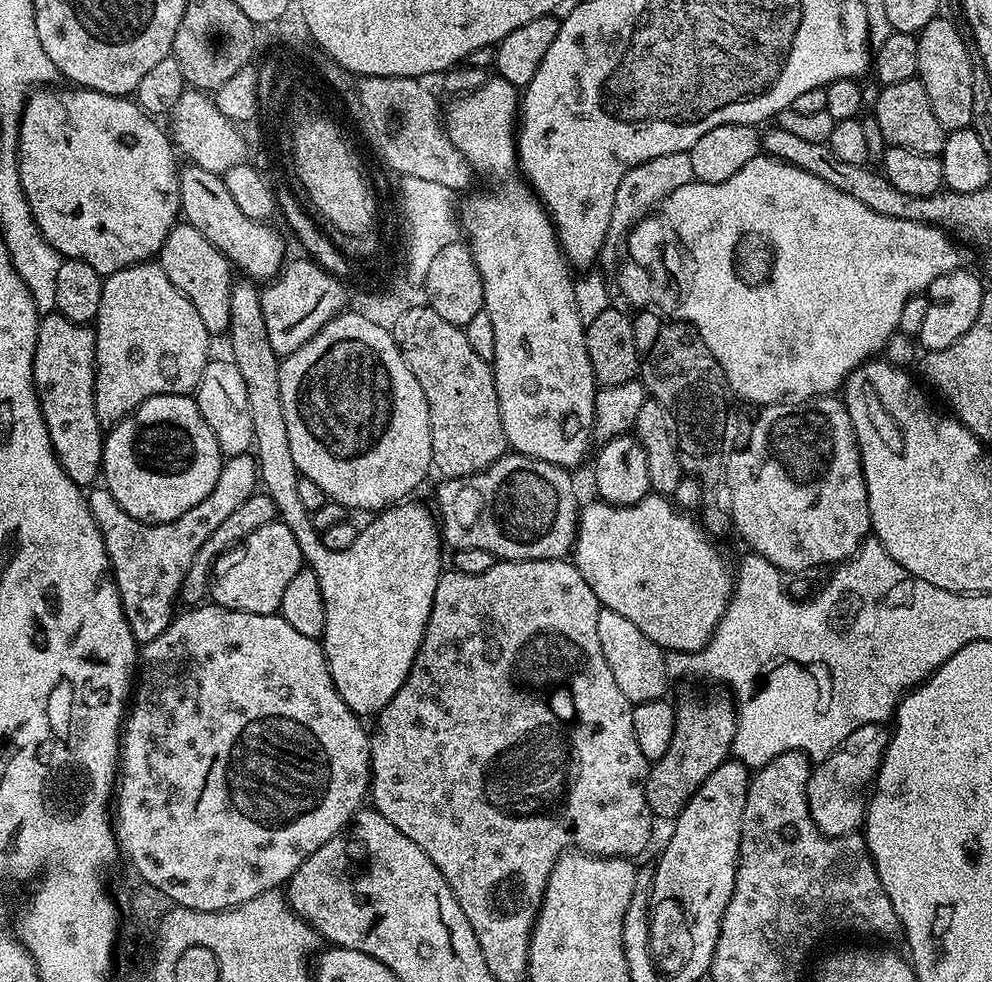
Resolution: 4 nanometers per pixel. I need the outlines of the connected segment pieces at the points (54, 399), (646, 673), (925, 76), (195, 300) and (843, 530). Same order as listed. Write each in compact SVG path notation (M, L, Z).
M61 312L41 315L32 377L48 437L62 470L66 470L66 474L75 484L95 485L102 472L106 435L105 429L98 422L98 410L94 406L95 331L89 325L66 318Z
M602 610L598 614L598 642L602 642L602 654L610 666L610 674L614 674L614 682L618 682L618 690L626 694L626 698L634 704L659 700L670 685L670 677L666 670L664 652L634 622L622 618L622 614L614 614Z
M941 14L930 22L926 22L924 29L918 33L918 70L916 75L926 90L926 98L930 98L930 106L938 117L938 122L948 132L971 125L974 114L974 63L973 53L970 51L969 41L965 33L955 28Z
M177 222L160 247L158 262L162 270L166 270L166 278L170 278L170 282L174 282L174 286L178 286L178 290L186 294L186 298L190 298L190 306L198 310L198 318L202 318L202 326L206 326L209 334L227 333L234 269L225 256L209 240L202 238L202 234L194 230L194 226L187 222Z
M835 395L813 396L807 400L795 402L781 402L769 404L764 412L756 420L752 433L748 436L748 445L741 452L736 452L732 457L727 457L726 472L728 468L728 488L732 491L732 508L730 507L730 520L740 531L742 539L748 543L751 551L764 556L775 568L788 572L808 572L811 568L820 568L823 564L835 566L851 560L860 550L862 541L869 535L872 523L870 522L870 510L868 509L868 495L866 494L866 482L864 472L860 469L860 447L856 444L854 426L850 422L850 414L846 410L843 399Z

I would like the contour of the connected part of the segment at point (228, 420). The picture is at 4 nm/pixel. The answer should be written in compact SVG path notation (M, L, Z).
M209 359L202 370L194 399L202 418L206 418L206 426L214 430L214 438L218 438L218 446L225 457L243 456L253 447L254 426L250 426L250 401L246 399L246 382L242 382L242 373L231 359Z

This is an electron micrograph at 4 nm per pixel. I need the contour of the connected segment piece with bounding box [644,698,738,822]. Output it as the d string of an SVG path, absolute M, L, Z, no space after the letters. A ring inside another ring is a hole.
M731 699L708 700L703 704L700 700L688 700L682 703L676 710L676 725L674 726L674 742L670 742L670 750L662 758L658 758L649 767L648 777L646 778L646 802L650 806L653 817L657 821L668 820L675 821L677 814L690 802L694 790L718 770L722 761L729 759L732 751L732 743L736 737L736 713L738 709Z

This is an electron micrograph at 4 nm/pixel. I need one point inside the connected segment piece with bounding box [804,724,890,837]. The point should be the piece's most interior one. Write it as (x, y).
(853, 764)

